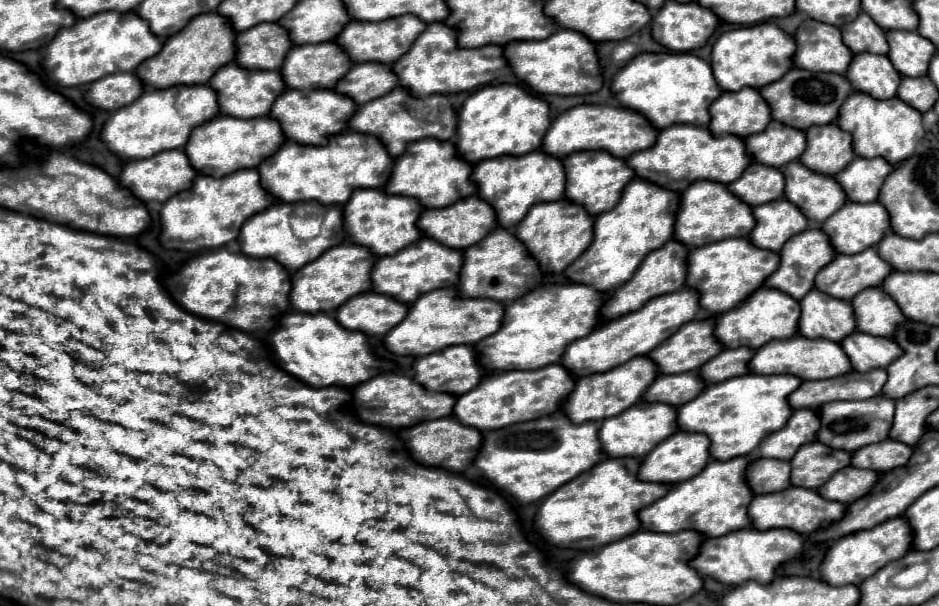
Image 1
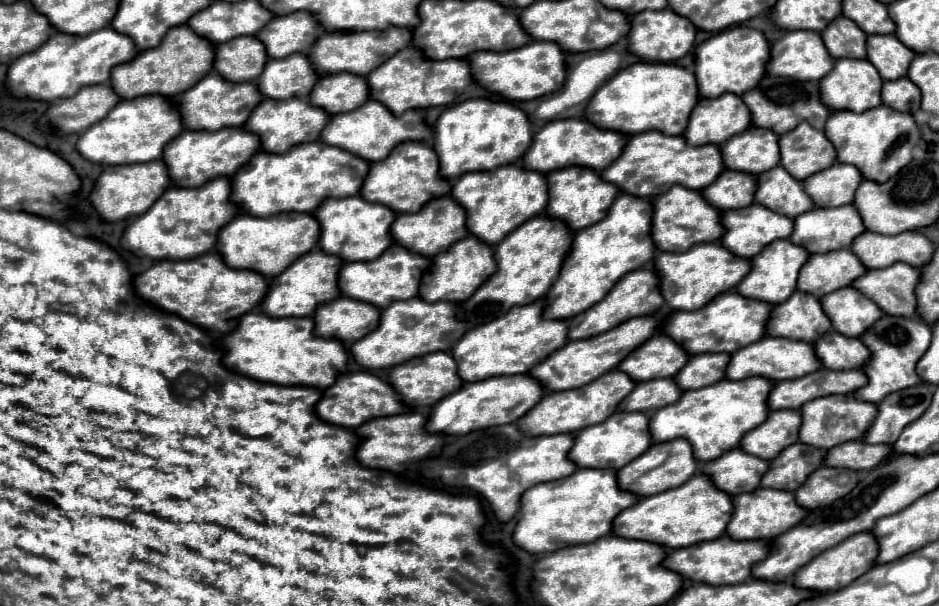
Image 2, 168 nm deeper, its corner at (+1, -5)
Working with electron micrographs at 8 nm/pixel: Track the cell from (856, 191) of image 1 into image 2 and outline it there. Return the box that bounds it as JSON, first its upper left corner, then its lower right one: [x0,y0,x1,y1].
[802,162,864,208]

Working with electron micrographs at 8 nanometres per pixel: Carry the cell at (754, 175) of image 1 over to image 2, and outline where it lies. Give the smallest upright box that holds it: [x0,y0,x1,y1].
[702,170,756,210]

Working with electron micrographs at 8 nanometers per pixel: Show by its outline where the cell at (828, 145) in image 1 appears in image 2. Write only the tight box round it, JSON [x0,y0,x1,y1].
[780,122,838,180]

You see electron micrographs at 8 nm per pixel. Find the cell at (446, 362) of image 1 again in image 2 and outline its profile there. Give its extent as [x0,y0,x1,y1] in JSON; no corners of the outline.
[390,352,464,408]

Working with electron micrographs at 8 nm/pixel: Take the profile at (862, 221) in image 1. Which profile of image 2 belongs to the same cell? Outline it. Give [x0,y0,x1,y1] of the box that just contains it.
[790,204,866,254]

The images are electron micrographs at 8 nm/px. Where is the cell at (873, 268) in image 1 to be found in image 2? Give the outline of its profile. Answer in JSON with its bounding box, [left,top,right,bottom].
[798,250,868,298]

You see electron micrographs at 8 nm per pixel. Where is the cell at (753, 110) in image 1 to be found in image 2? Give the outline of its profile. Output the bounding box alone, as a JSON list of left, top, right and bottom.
[684,94,752,146]

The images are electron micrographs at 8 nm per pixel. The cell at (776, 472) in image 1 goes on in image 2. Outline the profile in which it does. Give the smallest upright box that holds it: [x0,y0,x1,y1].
[704,448,770,496]

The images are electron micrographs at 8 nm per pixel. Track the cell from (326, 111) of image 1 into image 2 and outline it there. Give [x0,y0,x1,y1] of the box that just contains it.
[244,98,330,154]

